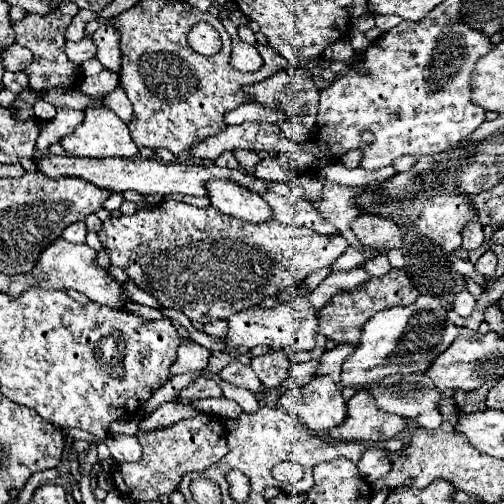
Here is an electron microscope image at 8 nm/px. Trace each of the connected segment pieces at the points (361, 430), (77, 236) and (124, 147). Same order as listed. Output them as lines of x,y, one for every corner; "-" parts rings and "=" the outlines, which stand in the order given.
366,390
356,392
346,404
348,416
344,424
340,424
340,428
328,430
328,436
332,440
384,442
396,438
406,428
404,418
378,410
372,396
=
74,222
70,224
64,232
62,232
62,238
72,242
72,244
84,244
84,238
86,238
86,224
84,222
=
106,106
88,108
84,122
76,128
76,132
64,136
60,144
70,156
82,156
82,158
108,158
108,156
134,158
138,154
138,146
132,142
128,126

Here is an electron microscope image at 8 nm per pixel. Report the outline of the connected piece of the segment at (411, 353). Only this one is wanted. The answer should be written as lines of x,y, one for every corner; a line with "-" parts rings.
430,294
418,296
410,306
394,306
376,312
366,324
354,354
344,362
342,384
360,388
372,386
390,374
424,374
430,362
440,356
458,336
458,326
446,318
446,308

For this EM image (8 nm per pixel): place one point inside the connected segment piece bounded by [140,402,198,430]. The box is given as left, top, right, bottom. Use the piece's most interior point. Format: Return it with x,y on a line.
166,415

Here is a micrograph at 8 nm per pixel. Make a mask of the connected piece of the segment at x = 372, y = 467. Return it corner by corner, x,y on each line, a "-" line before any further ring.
368,448
362,456
362,460
358,462
358,470
360,470
360,476
372,484
374,480
386,476
392,468
392,462
390,462
390,456
382,450
382,448

